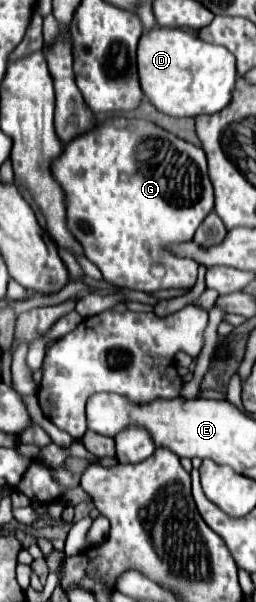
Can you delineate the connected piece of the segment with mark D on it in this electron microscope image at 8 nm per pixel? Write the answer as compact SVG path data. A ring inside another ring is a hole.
M152 28L138 42L138 78L140 88L156 110L172 116L216 114L228 106L234 82L238 78L236 60L226 48L198 40L194 32L180 28Z

